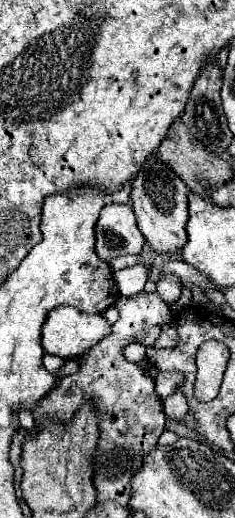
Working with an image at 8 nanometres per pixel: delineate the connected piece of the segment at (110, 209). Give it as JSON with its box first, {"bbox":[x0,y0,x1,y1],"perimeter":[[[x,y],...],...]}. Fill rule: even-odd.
{"bbox":[95,203,145,261],"perimeter":[[[115,203],[103,207],[95,225],[95,239],[95,253],[103,261],[111,261],[129,253],[139,253],[145,245],[145,237],[137,229],[133,209],[129,205]]]}

